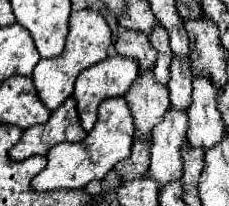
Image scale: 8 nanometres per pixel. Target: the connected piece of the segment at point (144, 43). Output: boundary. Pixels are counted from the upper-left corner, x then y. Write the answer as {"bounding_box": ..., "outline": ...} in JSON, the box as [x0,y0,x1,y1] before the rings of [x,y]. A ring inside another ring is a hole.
{"bounding_box":[116,31,156,73],"outline":[[[122,31],[118,35],[118,41],[116,41],[116,51],[124,57],[132,57],[138,61],[138,71],[144,73],[148,69],[154,67],[154,61],[156,61],[156,51],[154,47],[150,45],[150,39],[144,35],[144,33],[134,33],[134,31]]]}

